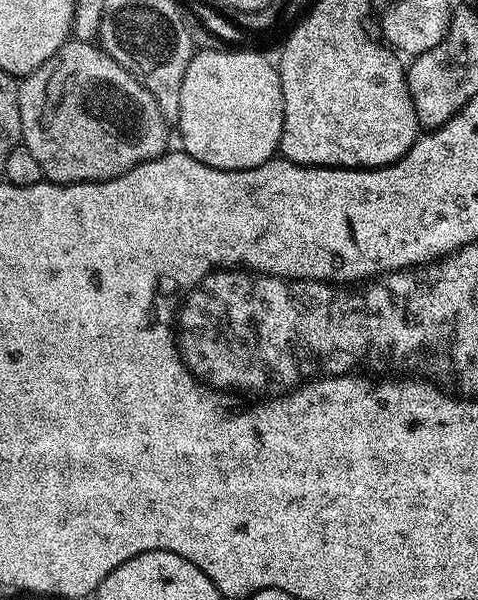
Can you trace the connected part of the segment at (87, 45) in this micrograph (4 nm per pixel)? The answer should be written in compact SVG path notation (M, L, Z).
M69 39L38 71L19 82L18 111L22 119L20 139L38 159L45 178L57 185L103 183L122 177L139 165L159 159L169 148L169 122L164 120L150 91L142 88L99 44Z

